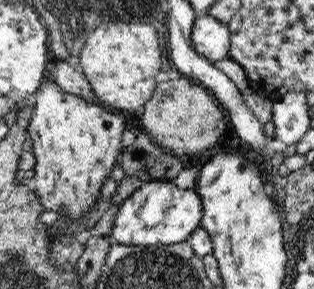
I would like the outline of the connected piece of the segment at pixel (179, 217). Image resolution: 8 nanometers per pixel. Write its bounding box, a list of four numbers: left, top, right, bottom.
[112,180,204,246]

